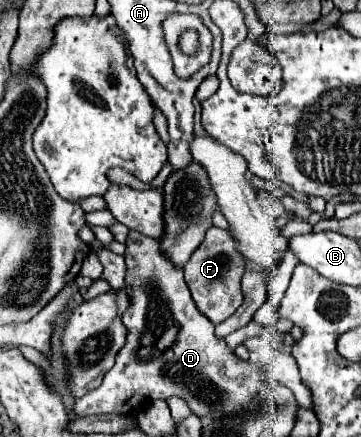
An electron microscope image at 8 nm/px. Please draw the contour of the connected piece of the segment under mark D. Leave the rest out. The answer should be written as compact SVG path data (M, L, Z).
M131 230L125 246L129 310L123 312L121 322L127 328L127 340L115 358L115 366L103 376L101 386L75 400L73 412L77 416L127 416L137 410L137 402L143 402L143 398L169 400L171 396L187 400L199 418L223 418L247 410L249 400L265 388L261 370L239 360L215 336L215 324L199 314L183 280L183 270L167 260L157 240Z

